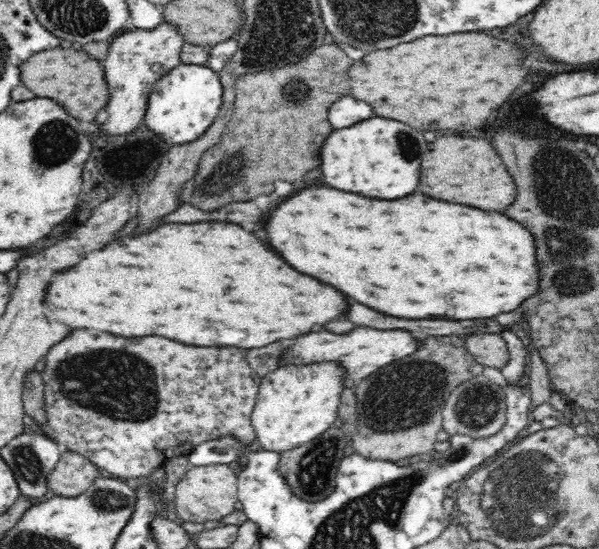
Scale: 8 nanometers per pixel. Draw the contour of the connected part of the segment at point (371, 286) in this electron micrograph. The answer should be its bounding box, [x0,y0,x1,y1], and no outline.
[266,186,540,320]

